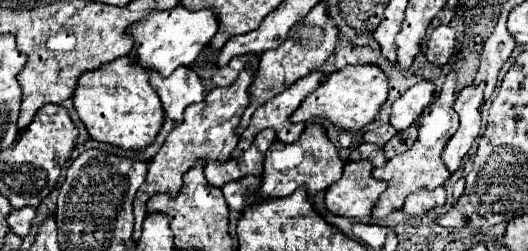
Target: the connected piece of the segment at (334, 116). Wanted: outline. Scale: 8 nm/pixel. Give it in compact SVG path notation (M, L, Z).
M345 66L343 70L331 72L315 92L311 92L303 104L291 114L291 122L311 122L313 118L329 120L333 126L357 132L373 122L375 114L387 100L387 76L377 66Z

